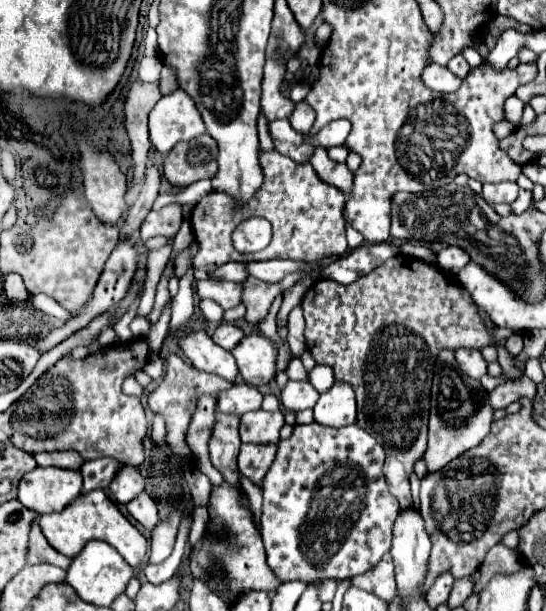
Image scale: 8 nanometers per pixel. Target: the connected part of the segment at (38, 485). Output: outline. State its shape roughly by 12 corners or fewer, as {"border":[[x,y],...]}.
{"border":[[37,467],[17,485],[35,513],[81,495],[81,471]]}

